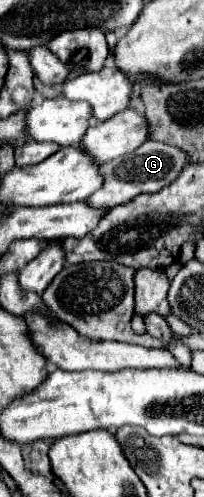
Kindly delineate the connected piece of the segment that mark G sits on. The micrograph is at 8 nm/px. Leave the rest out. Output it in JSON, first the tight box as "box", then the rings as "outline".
{"box":[86,140,188,208],"outline":[[[150,140],[150,142],[142,144],[140,148],[136,148],[134,152],[130,152],[130,156],[122,156],[122,158],[102,164],[100,176],[104,178],[104,184],[98,192],[88,196],[86,204],[90,204],[92,208],[114,208],[118,204],[126,204],[128,200],[132,200],[138,194],[158,192],[164,186],[168,186],[184,170],[186,164],[188,164],[186,154],[182,150]]]}

